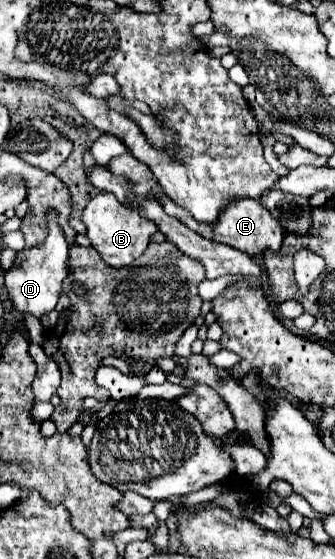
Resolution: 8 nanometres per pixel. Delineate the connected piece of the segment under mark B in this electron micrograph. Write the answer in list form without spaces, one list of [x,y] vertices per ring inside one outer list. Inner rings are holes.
[[[112,193],[96,195],[84,209],[82,221],[88,229],[88,239],[92,247],[102,255],[102,259],[112,267],[122,267],[134,263],[148,247],[150,237],[158,231],[154,223],[148,223],[136,211],[126,209]]]

